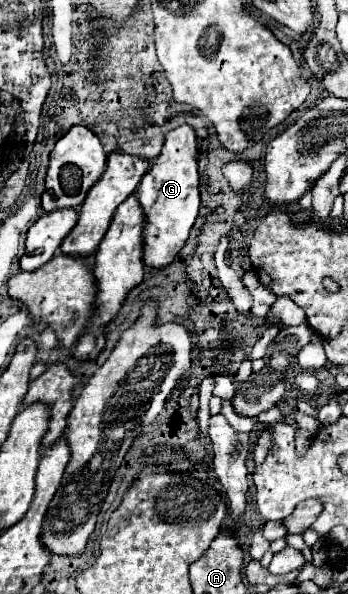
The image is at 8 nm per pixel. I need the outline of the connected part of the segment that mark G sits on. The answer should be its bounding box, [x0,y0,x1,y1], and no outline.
[137,126,199,268]

